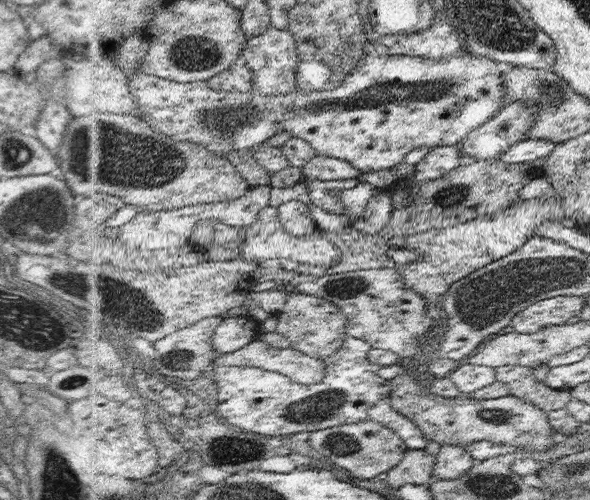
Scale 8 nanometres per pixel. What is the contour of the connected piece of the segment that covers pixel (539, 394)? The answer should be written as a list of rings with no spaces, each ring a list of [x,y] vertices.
[[[506,365],[496,368],[498,380],[502,380],[511,387],[512,395],[532,401],[536,407],[544,412],[564,408],[570,402],[571,392],[568,389],[556,390],[538,382],[535,378],[533,366]]]

